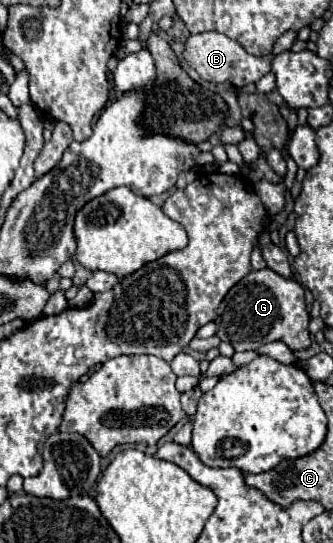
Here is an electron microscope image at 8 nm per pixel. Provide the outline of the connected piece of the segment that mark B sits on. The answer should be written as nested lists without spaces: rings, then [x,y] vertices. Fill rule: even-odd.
[[[285,32],[273,46],[271,54],[267,56],[253,56],[249,54],[239,42],[227,38],[225,34],[197,34],[197,36],[189,36],[187,42],[185,42],[185,50],[183,50],[183,58],[185,62],[197,70],[197,74],[207,80],[207,82],[217,82],[217,84],[223,84],[223,82],[229,82],[233,84],[235,88],[243,88],[247,84],[255,84],[257,80],[261,80],[269,70],[271,70],[271,64],[273,64],[273,58],[279,56],[281,52],[289,50],[295,42],[295,32]]]

